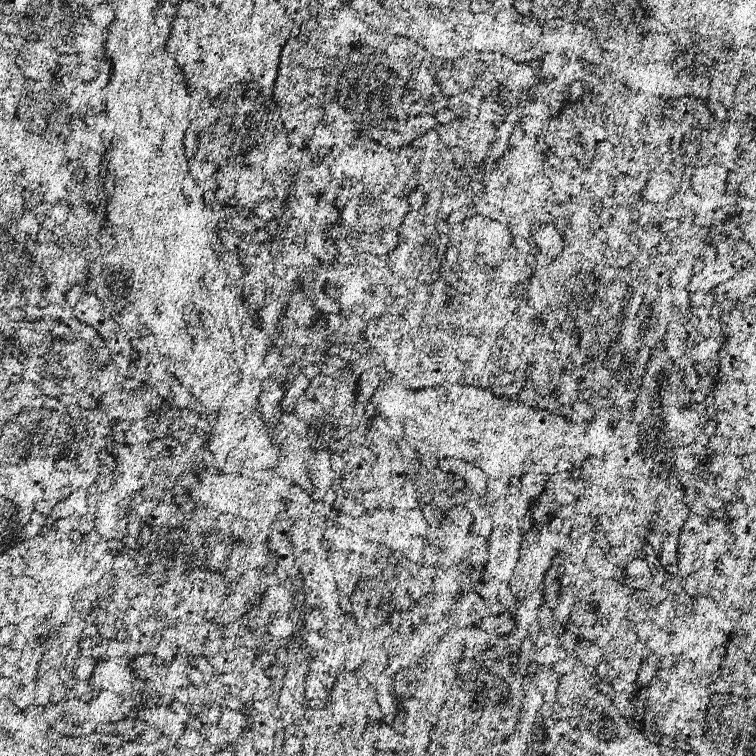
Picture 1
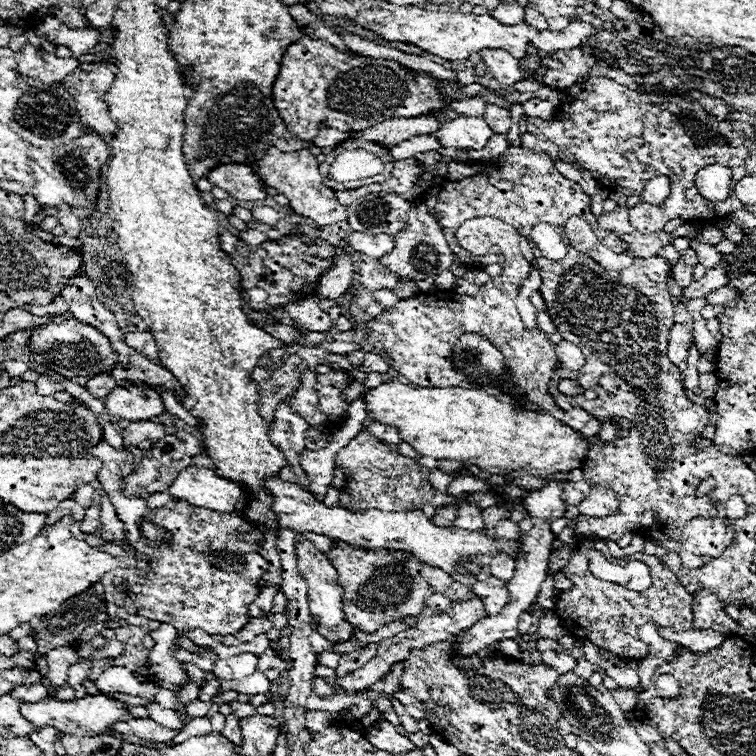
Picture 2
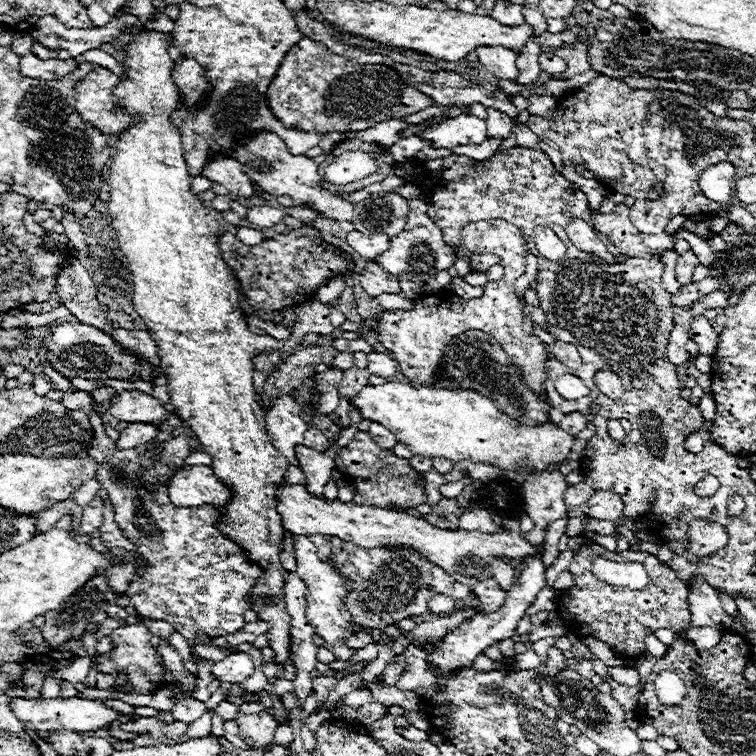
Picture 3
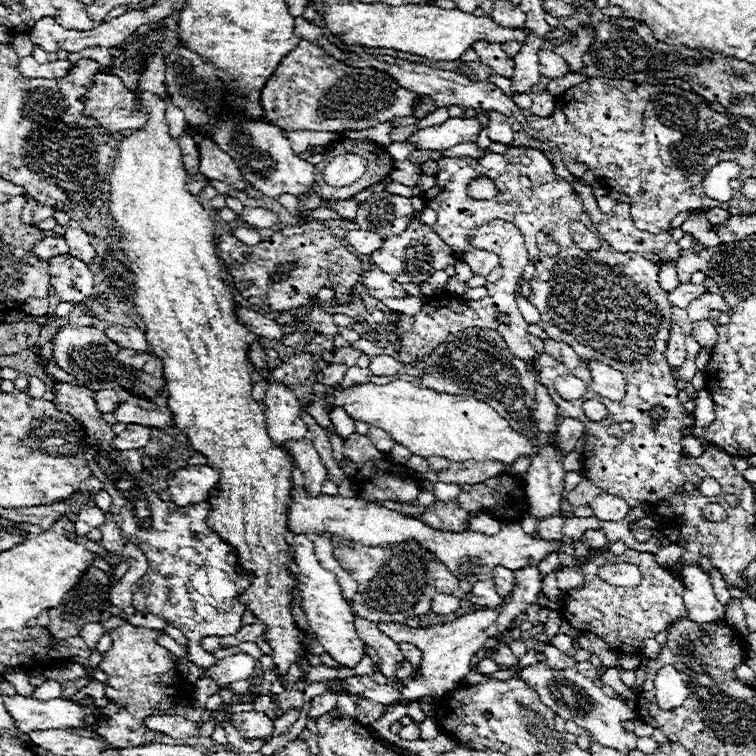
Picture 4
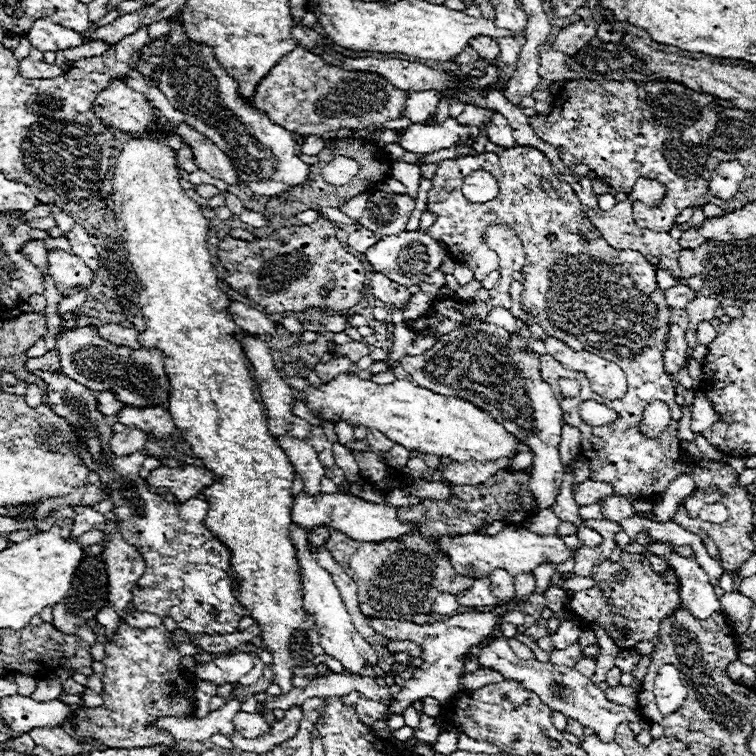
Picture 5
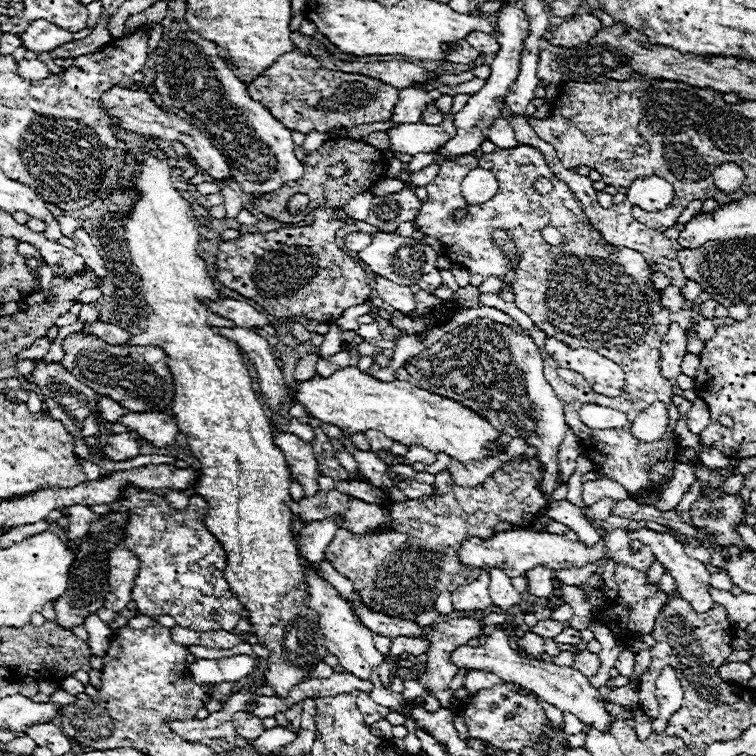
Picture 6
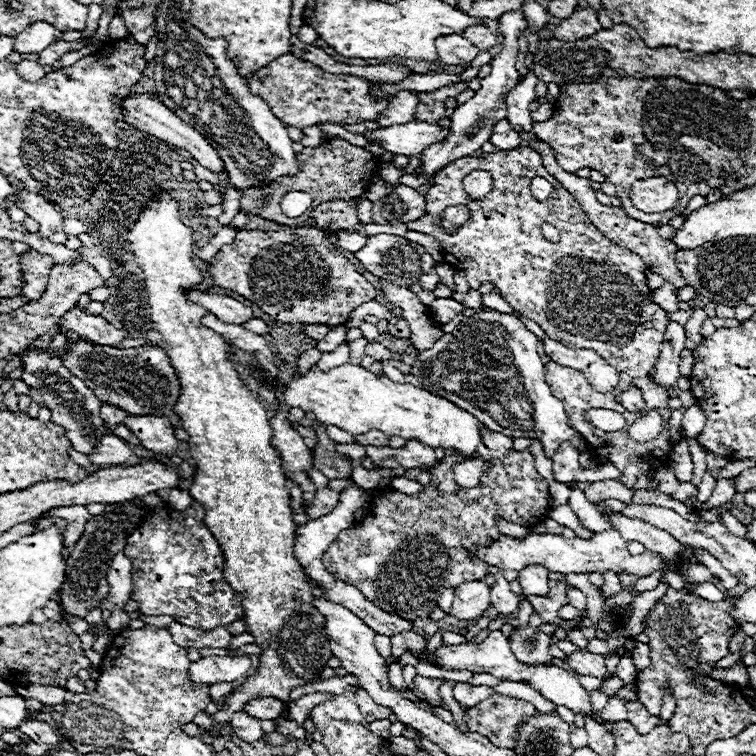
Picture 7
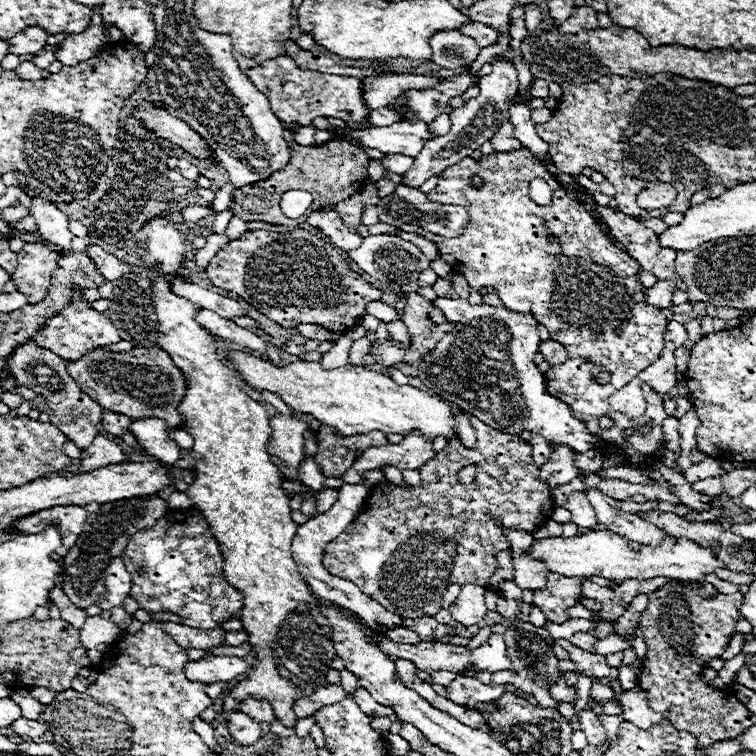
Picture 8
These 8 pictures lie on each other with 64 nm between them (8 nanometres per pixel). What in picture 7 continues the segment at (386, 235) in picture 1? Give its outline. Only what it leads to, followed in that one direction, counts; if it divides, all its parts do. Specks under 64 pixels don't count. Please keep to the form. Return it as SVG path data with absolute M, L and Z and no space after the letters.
M344 230L336 232L336 244L342 246L344 250L348 250L348 252L360 250L366 242L368 242L368 238L366 236L360 236L358 232L344 232Z

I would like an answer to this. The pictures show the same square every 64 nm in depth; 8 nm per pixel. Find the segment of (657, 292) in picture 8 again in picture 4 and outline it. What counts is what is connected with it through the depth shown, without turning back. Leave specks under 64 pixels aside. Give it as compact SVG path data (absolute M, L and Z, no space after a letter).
M680 284L674 292L668 294L668 300L672 306L678 306L678 308L686 308L692 300L700 298L700 294L706 292L706 286L704 284Z

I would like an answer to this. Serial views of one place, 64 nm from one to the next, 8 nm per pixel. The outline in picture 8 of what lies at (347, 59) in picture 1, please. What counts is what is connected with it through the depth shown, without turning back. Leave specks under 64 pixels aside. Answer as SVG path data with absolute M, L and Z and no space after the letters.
M288 56L266 60L264 64L246 70L248 78L256 82L258 90L268 98L274 114L286 124L308 126L314 118L340 118L350 124L362 122L370 110L364 104L362 80L352 76L322 74L316 70L300 70Z

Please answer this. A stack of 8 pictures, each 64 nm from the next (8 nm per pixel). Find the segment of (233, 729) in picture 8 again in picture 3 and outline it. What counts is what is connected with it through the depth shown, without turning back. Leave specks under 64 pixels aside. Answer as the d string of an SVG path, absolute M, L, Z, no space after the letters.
M260 712L260 714L240 714L236 718L236 724L240 728L240 736L244 742L248 742L250 750L264 750L274 740L274 730L278 728L278 722L274 716Z

